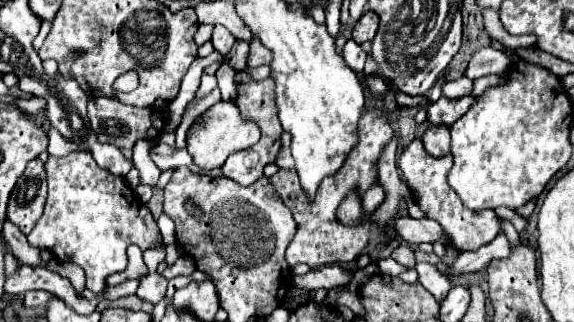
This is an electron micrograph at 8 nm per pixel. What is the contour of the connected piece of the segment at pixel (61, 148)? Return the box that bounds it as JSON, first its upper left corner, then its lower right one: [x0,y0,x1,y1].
[47,128,79,156]

